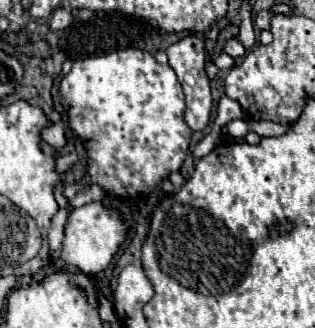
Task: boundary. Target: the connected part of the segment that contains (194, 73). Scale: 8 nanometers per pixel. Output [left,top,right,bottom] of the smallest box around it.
[167,36,213,130]

